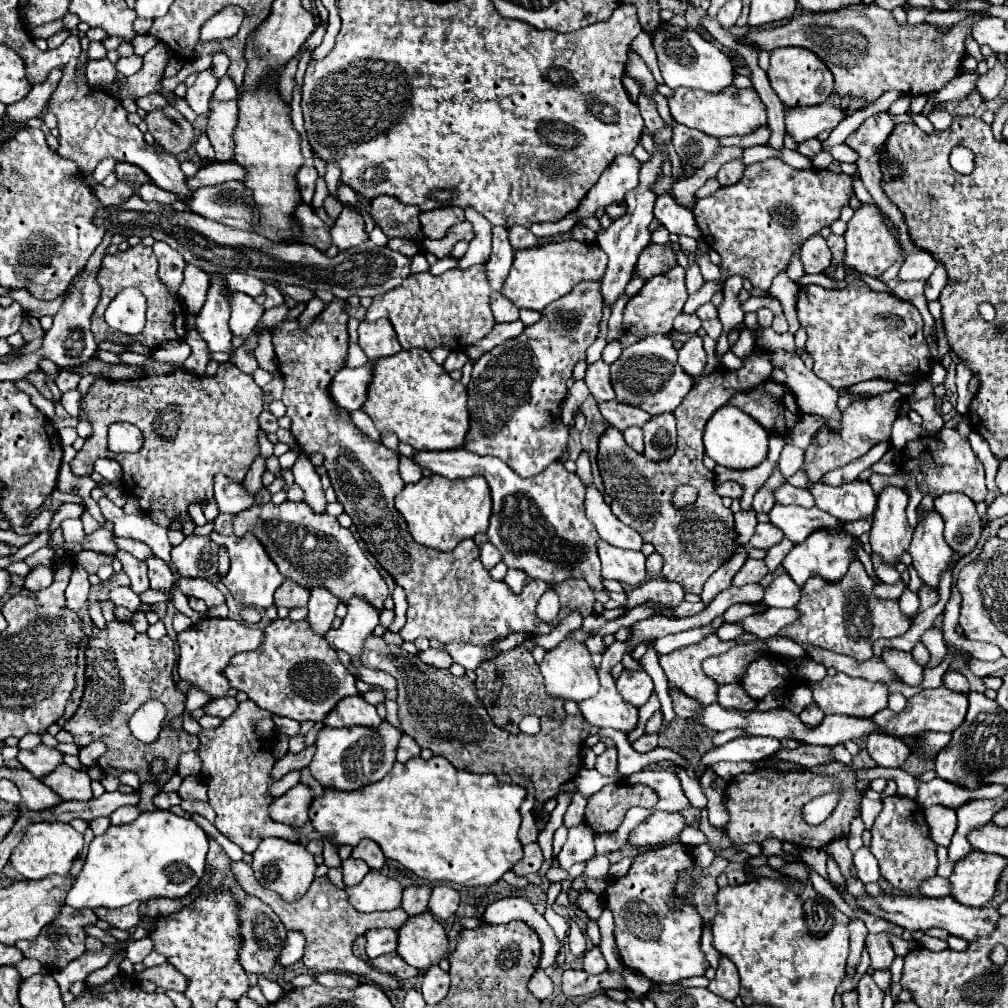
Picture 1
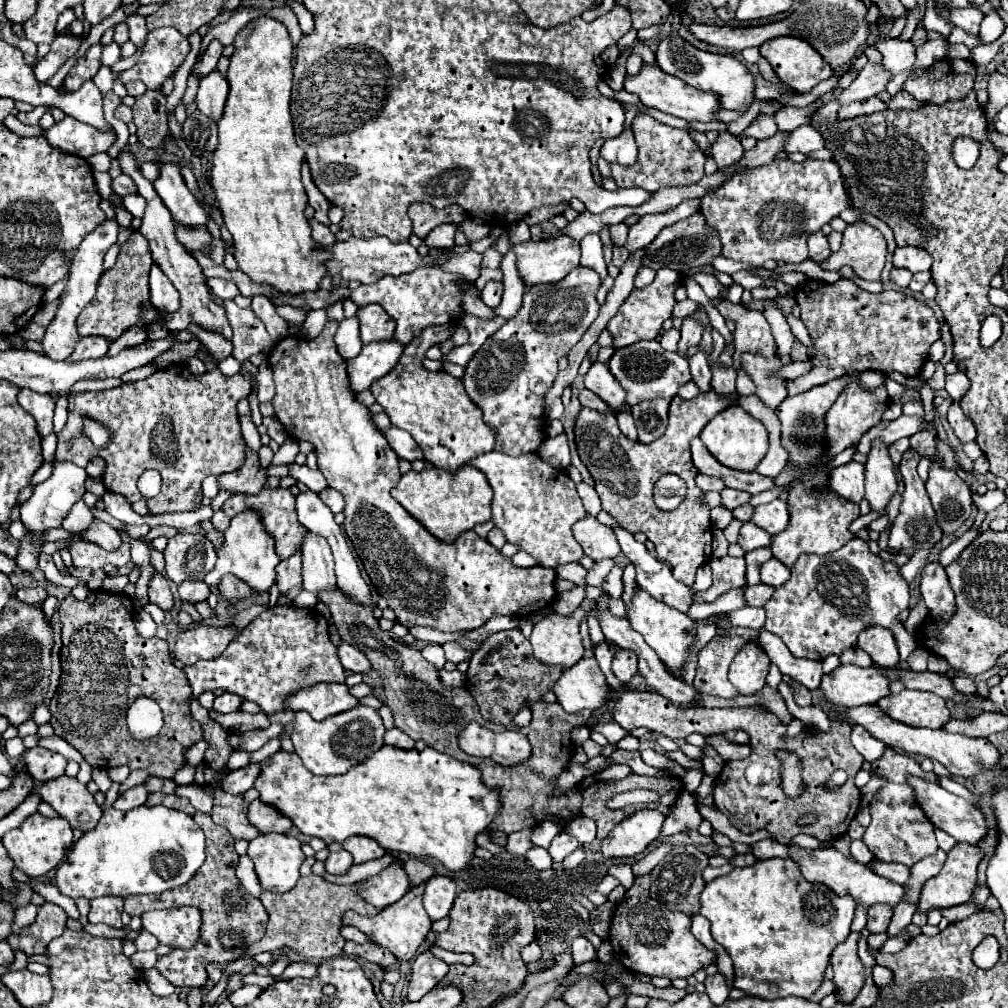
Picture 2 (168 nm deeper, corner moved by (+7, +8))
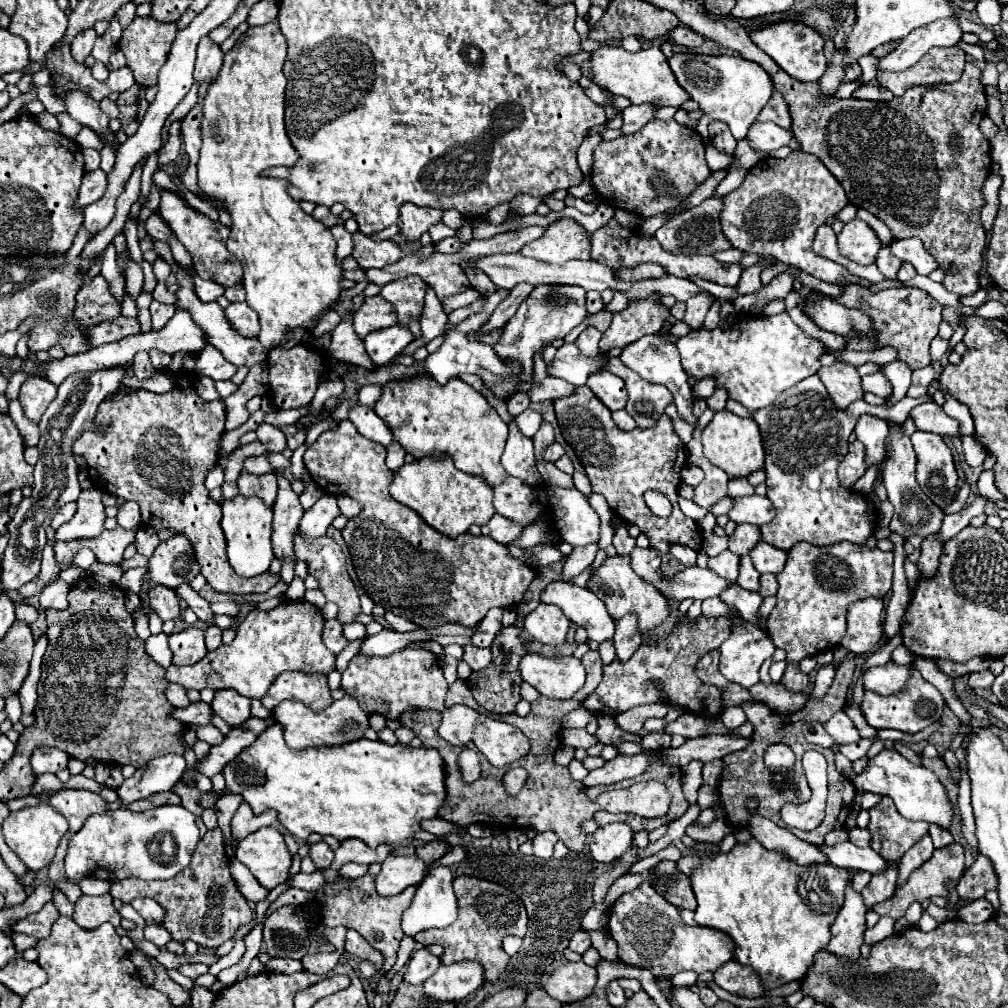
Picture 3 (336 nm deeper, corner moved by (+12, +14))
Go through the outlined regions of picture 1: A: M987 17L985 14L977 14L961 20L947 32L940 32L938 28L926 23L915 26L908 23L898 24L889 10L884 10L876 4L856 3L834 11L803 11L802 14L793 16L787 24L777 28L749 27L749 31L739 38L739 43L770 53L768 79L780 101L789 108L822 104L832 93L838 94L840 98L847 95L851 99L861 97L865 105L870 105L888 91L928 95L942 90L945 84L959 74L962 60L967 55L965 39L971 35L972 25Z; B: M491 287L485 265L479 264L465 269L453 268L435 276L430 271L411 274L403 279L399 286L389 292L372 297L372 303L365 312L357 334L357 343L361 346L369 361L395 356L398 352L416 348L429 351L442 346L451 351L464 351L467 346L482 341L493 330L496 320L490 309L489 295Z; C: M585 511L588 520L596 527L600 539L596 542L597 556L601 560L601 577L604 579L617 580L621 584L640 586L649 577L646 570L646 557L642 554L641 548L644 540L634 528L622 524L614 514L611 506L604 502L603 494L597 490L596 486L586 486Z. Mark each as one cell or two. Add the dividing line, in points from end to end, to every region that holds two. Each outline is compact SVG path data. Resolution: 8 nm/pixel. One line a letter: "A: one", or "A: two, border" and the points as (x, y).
A: two, border (769, 52), (775, 47), (806, 47), (831, 73), (834, 92)
B: two, border (365, 320), (374, 321), (380, 317), (385, 317), (393, 327), (402, 350)
C: two, border (600, 539), (618, 547), (640, 551)

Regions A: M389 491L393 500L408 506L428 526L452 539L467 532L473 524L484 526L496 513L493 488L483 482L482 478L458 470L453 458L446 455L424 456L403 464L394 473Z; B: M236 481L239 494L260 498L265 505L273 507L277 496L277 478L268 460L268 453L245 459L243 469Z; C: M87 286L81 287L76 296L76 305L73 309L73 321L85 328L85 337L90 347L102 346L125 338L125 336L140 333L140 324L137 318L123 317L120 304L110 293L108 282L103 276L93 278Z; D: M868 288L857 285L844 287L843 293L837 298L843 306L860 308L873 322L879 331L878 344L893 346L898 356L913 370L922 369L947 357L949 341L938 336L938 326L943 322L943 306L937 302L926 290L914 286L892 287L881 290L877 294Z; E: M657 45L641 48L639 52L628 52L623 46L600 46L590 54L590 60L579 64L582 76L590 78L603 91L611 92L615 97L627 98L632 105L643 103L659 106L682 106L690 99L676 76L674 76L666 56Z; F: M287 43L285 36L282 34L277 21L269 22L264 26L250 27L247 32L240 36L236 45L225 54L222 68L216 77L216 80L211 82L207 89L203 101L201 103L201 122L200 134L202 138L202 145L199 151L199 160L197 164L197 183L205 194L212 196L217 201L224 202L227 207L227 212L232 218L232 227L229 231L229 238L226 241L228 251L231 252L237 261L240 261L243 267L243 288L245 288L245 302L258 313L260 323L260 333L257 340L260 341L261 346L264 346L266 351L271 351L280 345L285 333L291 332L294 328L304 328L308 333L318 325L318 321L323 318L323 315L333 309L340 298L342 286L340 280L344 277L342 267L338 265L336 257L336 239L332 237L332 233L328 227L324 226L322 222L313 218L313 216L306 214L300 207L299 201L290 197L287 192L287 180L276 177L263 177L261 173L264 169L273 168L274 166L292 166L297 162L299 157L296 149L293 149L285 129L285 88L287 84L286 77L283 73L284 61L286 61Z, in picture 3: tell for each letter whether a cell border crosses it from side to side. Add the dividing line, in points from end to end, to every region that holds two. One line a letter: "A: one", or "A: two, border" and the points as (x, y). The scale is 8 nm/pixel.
A: one
B: two, border (242, 469), (257, 475), (267, 471), (272, 472)
C: two, border (121, 315), (111, 320), (101, 321), (85, 329)
D: two, border (936, 334), (929, 344), (932, 363)
E: one
F: one

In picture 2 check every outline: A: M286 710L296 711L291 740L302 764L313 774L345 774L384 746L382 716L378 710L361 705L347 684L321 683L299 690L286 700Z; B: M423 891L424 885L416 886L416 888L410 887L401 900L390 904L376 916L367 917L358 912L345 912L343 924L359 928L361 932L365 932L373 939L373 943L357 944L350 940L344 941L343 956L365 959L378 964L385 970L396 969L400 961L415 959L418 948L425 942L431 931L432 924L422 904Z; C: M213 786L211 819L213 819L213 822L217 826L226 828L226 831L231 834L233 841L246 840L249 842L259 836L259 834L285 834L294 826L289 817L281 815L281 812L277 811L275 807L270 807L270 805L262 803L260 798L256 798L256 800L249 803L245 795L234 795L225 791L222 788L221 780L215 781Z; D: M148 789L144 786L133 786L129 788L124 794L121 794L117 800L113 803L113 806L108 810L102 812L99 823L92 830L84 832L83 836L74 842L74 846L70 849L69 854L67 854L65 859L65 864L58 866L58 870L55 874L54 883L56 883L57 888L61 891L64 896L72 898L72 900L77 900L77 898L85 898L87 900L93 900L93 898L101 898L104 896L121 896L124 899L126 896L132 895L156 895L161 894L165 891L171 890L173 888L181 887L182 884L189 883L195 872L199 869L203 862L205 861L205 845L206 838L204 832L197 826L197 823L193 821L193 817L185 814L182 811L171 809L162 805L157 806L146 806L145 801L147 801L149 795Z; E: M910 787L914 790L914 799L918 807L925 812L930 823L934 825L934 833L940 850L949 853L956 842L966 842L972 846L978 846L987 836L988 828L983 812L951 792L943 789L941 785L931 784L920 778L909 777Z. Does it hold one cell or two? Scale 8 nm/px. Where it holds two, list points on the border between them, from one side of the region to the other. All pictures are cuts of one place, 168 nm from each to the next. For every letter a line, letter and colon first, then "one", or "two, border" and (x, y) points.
A: two, border (359, 703), (350, 709), (328, 715), (319, 720), (314, 719), (306, 711), (296, 711)
B: two, border (373, 943), (386, 947), (399, 961)
C: two, border (250, 803), (247, 808), (248, 820), (260, 833)
D: two, border (144, 805), (127, 811), (111, 807)
E: two, border (934, 827), (946, 831), (956, 841)

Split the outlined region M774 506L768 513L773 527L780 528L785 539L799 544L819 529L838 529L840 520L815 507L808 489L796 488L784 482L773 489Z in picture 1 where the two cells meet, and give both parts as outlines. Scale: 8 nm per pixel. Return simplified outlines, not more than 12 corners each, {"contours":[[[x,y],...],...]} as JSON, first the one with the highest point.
{"contours":[[[784,482],[773,489],[773,500],[783,505],[815,507],[808,489]],[[774,503],[768,513],[785,539],[799,544],[840,520],[818,507]]]}

